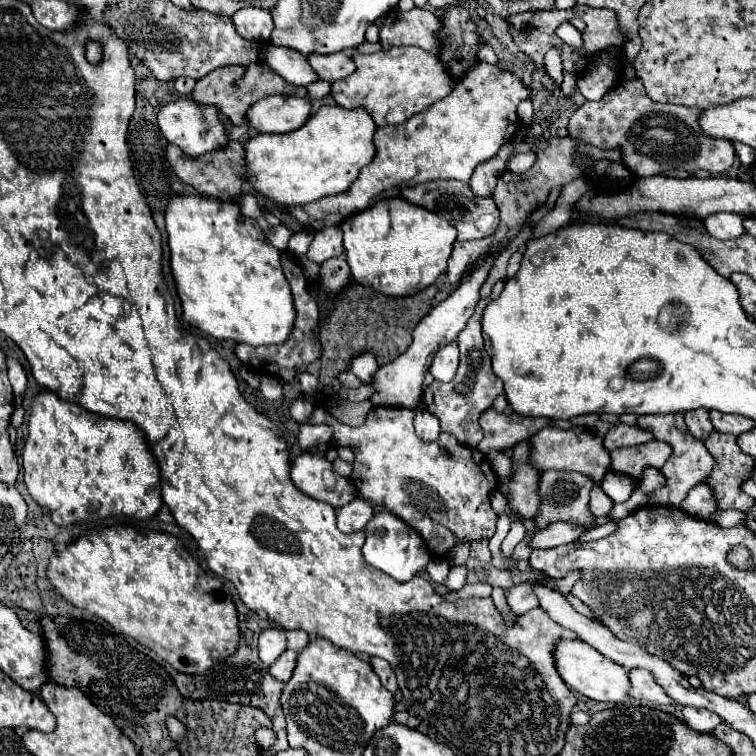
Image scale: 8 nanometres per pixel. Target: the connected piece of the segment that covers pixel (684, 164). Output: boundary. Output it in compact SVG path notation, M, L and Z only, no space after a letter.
M639 78L619 80L599 102L585 102L569 120L569 136L601 150L621 150L621 160L635 176L649 178L671 170L707 170L723 174L735 160L735 148L727 140L711 140L699 128L699 108L653 102Z

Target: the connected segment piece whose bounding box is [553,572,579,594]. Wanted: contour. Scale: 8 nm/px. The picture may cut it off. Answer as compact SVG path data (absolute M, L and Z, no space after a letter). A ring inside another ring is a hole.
M571 572L571 574L565 576L563 580L553 580L553 582L555 582L555 586L559 588L561 594L569 594L569 592L571 592L571 586L573 586L577 580L579 580L579 574L577 574L577 572Z

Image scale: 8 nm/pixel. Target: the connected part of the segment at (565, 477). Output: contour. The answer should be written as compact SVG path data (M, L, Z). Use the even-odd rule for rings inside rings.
M547 470L541 474L539 484L539 496L541 496L541 512L535 516L535 524L545 528L551 522L577 522L583 526L591 526L595 516L589 512L589 492L593 488L593 482L589 476L571 472L571 470Z

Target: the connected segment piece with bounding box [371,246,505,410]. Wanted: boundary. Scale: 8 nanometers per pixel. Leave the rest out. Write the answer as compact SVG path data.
M491 246L491 250L479 258L475 262L475 266L465 274L465 278L459 282L459 286L455 288L455 292L445 298L443 302L439 302L415 328L415 340L413 344L405 350L405 354L401 354L397 360L393 360L387 366L381 366L375 374L375 382L373 386L377 388L377 394L371 398L371 402L375 406L403 406L403 408L417 408L421 404L421 384L423 384L423 376L427 374L433 356L437 354L437 350L441 350L443 346L451 344L457 340L459 332L465 328L467 320L471 318L477 302L479 302L479 290L483 286L483 282L487 280L487 274L493 266L493 262L497 260L497 256L505 250L505 246Z

